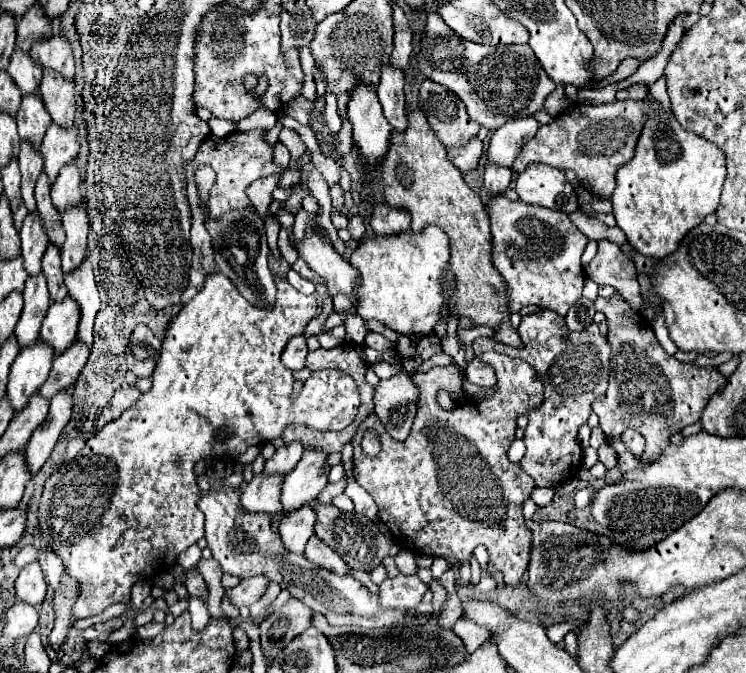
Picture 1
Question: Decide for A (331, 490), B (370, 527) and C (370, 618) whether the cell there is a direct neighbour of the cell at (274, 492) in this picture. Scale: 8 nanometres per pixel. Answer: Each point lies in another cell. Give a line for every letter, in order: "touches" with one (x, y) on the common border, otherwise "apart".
A: apart
B: apart
C: touches (249, 511)

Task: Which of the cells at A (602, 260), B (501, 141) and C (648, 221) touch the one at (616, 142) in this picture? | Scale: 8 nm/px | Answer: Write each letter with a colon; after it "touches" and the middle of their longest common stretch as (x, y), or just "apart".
A: apart
B: touches (524, 144)
C: touches (634, 148)

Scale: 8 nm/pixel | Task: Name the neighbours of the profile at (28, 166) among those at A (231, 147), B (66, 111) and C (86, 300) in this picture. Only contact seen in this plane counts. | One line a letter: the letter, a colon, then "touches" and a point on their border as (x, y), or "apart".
A: apart
B: apart
C: apart

